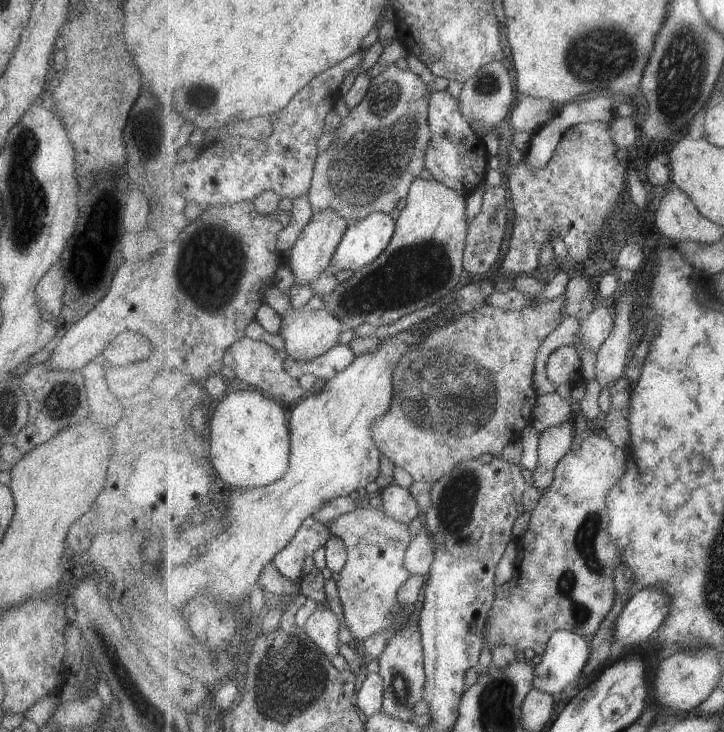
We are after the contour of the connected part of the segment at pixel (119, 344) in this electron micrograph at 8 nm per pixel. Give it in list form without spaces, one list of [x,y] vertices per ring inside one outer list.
[[[123,331],[100,352],[100,358],[105,358],[107,362],[119,366],[141,360],[145,350],[149,350],[149,342],[143,336],[131,331]]]

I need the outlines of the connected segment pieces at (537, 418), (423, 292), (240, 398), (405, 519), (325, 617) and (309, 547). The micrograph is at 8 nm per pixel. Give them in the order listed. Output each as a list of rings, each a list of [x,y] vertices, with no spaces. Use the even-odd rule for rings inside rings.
[[[556,392],[543,395],[534,408],[533,426],[543,432],[549,427],[572,422],[573,411],[572,401],[561,398]]]
[[[419,177],[415,180],[409,188],[409,194],[405,197],[407,204],[396,220],[396,231],[390,246],[369,267],[357,271],[349,280],[339,283],[331,293],[321,296],[323,308],[327,308],[351,329],[365,322],[379,328],[385,324],[393,324],[401,320],[405,314],[421,310],[449,296],[454,292],[453,288],[457,288],[457,284],[461,282],[461,274],[465,269],[464,256],[470,228],[470,221],[467,220],[466,197],[467,195],[461,191],[448,187],[435,178],[426,180]]]
[[[257,388],[221,396],[210,424],[208,457],[215,474],[227,487],[242,489],[267,486],[288,471],[292,438],[287,426],[287,412],[274,397]]]
[[[396,484],[389,485],[379,492],[383,510],[393,518],[405,524],[411,524],[415,518],[423,516],[418,500],[408,489]]]
[[[319,608],[311,615],[306,626],[309,636],[330,656],[339,652],[339,620],[328,608]]]
[[[311,516],[304,520],[302,527],[298,530],[298,533],[294,536],[294,539],[290,542],[287,548],[283,549],[273,560],[274,568],[289,580],[297,580],[301,574],[303,574],[303,562],[307,556],[315,554],[315,550],[325,547],[330,539],[332,532],[329,526],[322,521],[319,521],[316,516]]]

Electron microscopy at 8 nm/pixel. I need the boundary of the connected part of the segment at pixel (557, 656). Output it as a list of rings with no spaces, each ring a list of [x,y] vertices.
[[[565,629],[555,632],[536,666],[534,686],[552,695],[569,684],[575,686],[591,656],[589,644],[588,638],[576,632]]]

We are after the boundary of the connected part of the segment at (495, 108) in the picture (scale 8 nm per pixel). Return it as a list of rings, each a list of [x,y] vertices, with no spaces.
[[[497,61],[483,67],[463,84],[459,95],[461,112],[468,120],[477,120],[484,126],[497,126],[501,120],[511,114],[515,106],[515,86],[509,76],[509,70],[505,68],[503,61]]]

